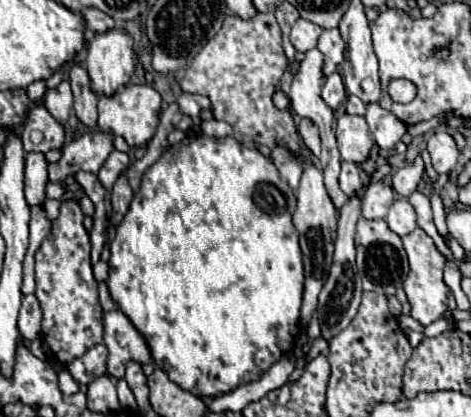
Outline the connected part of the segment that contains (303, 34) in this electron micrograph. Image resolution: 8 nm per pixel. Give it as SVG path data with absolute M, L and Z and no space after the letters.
M299 17L295 21L295 25L291 27L289 39L291 39L291 43L293 43L293 47L297 51L309 51L309 49L313 49L317 45L317 39L319 39L321 31L323 29L319 25L315 25L315 23Z

